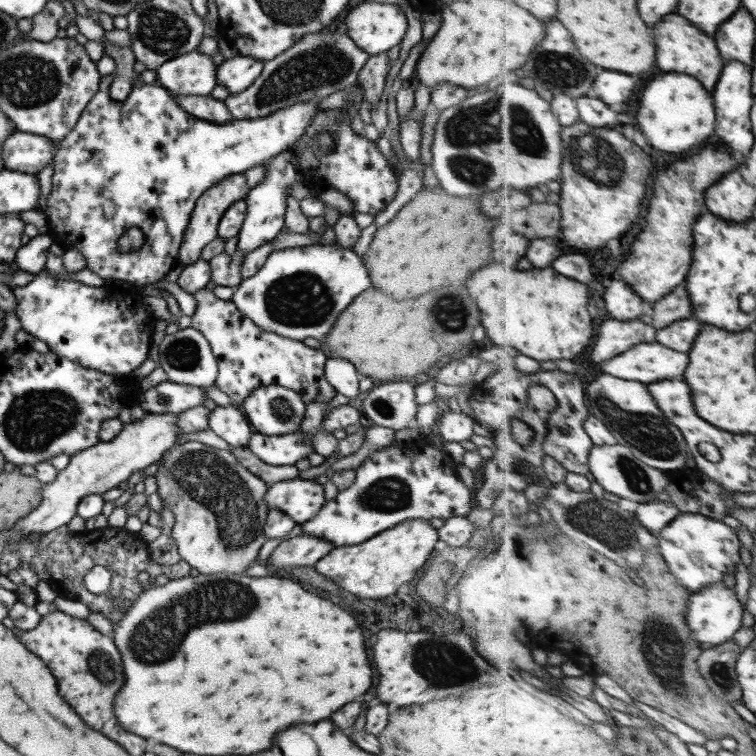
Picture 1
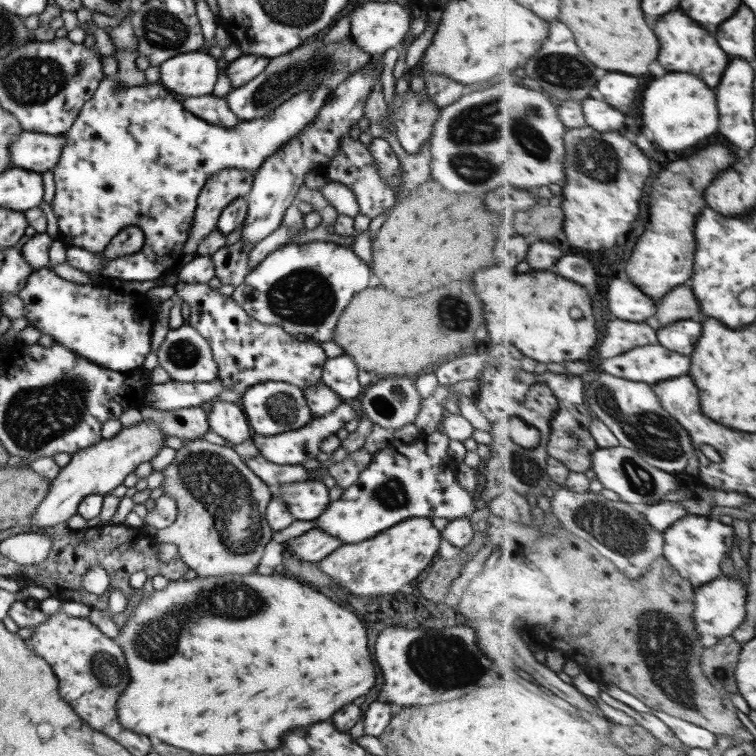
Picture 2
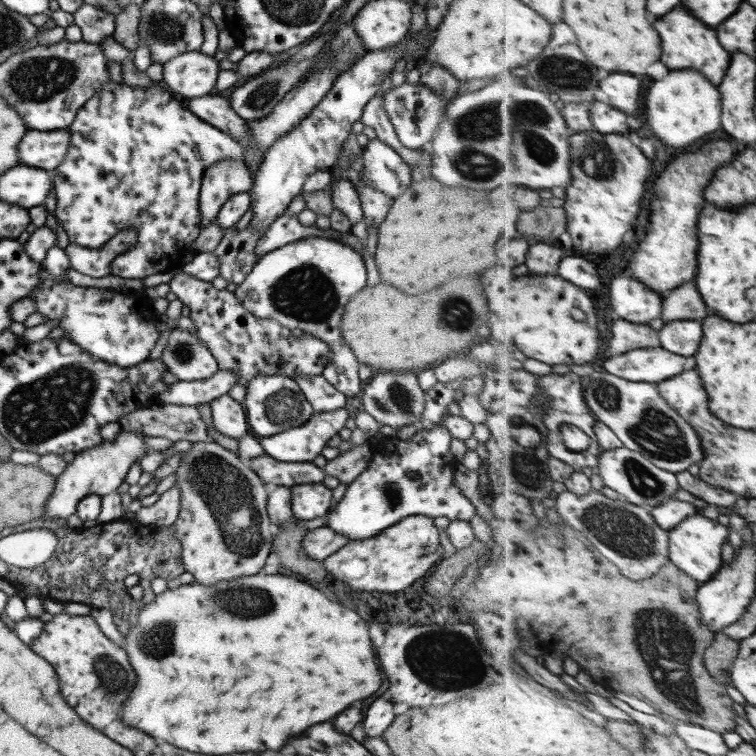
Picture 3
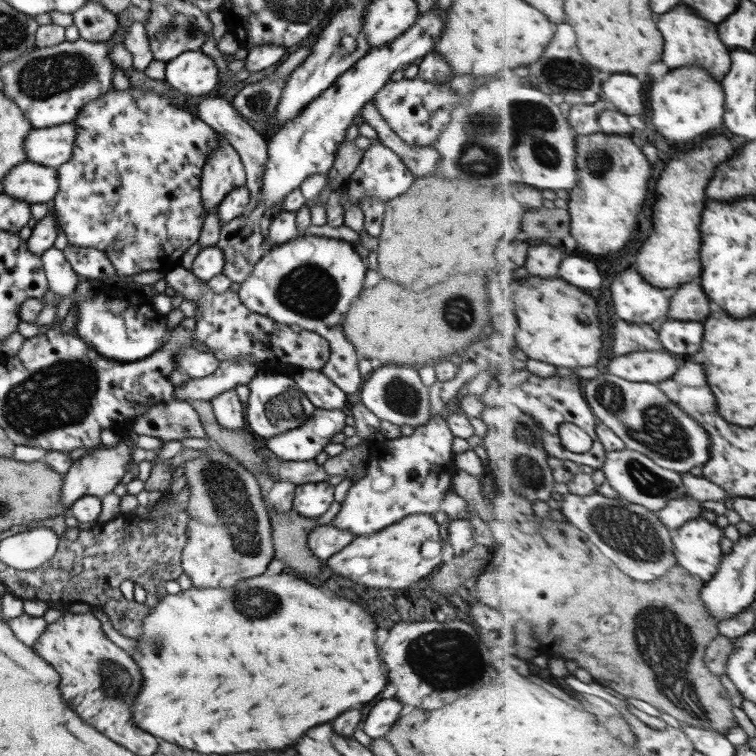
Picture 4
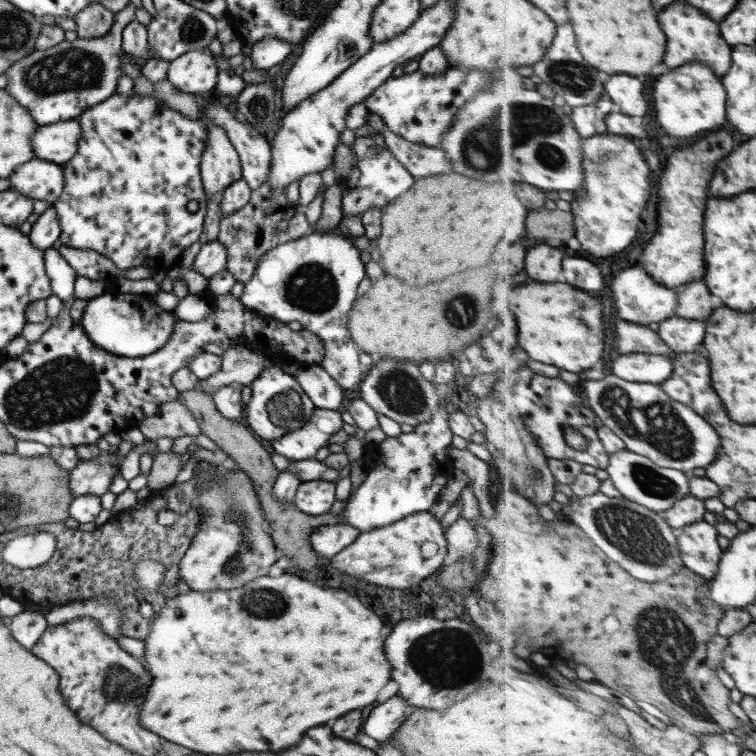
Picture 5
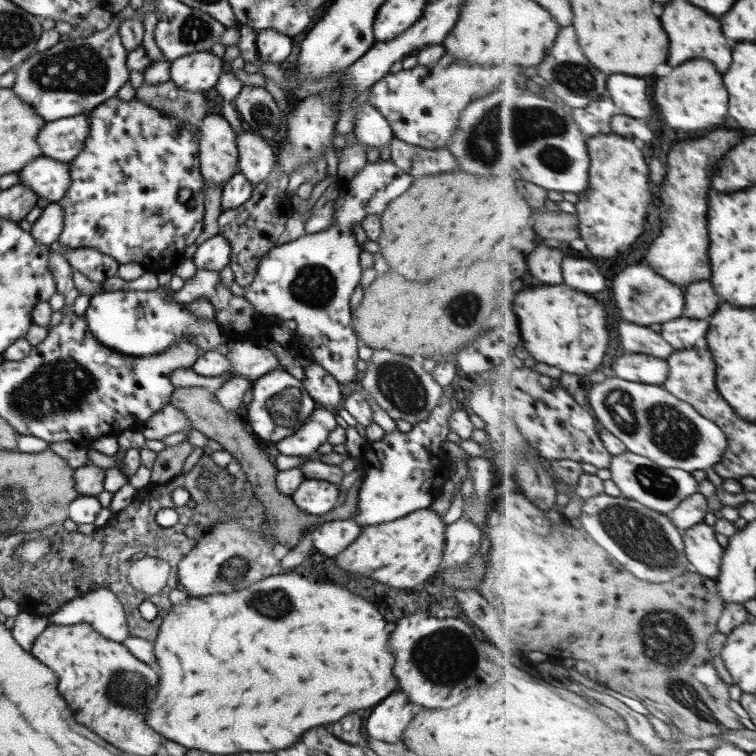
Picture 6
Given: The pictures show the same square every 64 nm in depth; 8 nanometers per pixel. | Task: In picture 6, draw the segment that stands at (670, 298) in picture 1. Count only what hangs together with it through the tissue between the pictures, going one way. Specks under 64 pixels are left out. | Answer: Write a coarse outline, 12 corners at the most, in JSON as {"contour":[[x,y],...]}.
{"contour":[[705,280],[685,286],[684,317],[716,314],[722,298]]}

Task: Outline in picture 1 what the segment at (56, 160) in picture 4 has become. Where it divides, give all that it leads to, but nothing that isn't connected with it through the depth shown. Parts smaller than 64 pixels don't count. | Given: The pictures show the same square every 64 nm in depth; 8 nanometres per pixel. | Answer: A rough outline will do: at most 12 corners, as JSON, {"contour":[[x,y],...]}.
{"contour":[[15,131],[1,145],[2,168],[35,176],[51,165],[53,142]]}

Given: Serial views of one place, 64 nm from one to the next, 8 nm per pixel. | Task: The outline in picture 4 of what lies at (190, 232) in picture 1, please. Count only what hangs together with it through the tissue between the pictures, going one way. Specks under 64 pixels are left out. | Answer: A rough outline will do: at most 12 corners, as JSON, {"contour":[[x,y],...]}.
{"contour":[[217,132],[200,175],[200,208],[246,184],[238,154]]}

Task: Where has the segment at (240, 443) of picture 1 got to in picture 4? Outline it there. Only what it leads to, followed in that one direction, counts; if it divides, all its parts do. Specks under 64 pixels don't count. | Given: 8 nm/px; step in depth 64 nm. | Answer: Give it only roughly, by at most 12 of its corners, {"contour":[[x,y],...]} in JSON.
{"contour":[[235,389],[210,400],[217,424],[245,429],[243,405]]}

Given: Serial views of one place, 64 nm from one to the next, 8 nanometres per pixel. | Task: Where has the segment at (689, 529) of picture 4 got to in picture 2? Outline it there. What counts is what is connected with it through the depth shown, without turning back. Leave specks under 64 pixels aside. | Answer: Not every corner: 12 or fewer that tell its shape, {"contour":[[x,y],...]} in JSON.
{"contour":[[687,513],[665,532],[665,558],[697,589],[723,574],[736,530]]}

